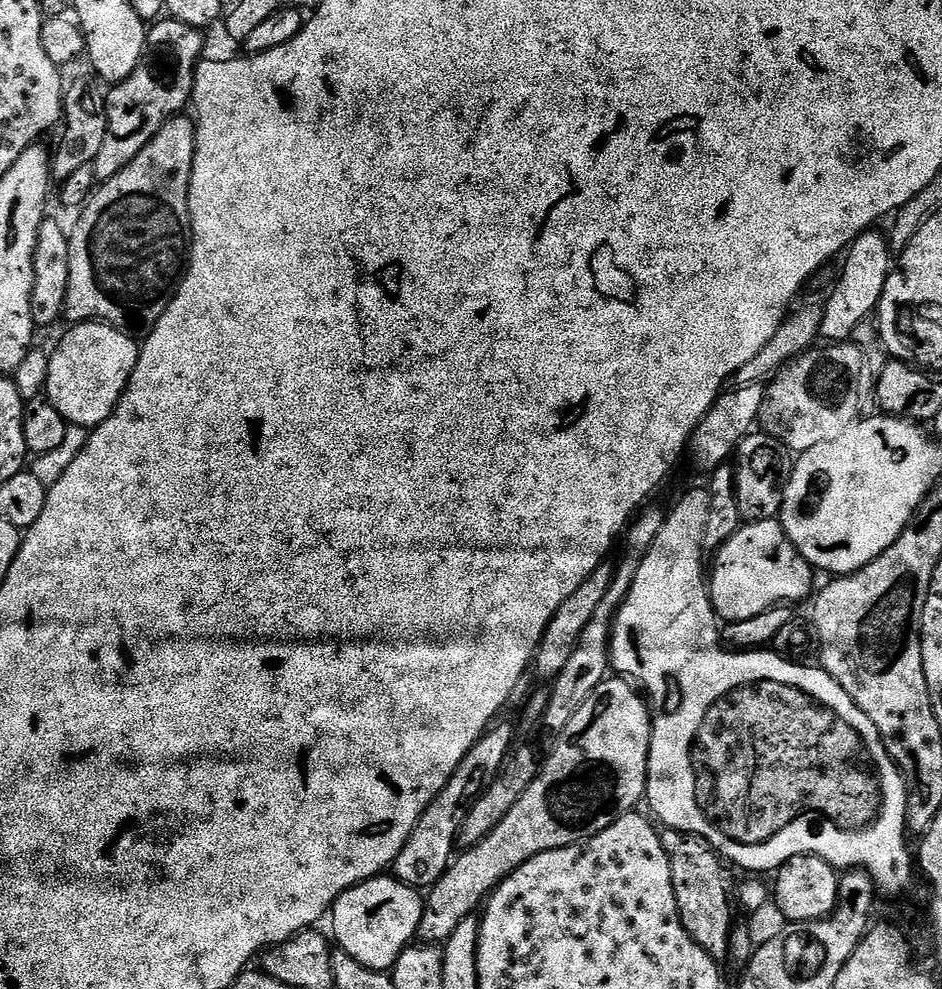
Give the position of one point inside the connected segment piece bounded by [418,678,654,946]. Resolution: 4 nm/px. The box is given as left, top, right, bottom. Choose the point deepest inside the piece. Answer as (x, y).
(597, 770)

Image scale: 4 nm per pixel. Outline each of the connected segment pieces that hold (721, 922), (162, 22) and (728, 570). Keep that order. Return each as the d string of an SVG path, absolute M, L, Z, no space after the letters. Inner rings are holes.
M689 835L675 849L671 849L670 870L678 914L686 934L713 960L720 962L728 954L728 935L734 927L732 904L728 901L728 884L724 881L721 857L701 836Z
M171 18L157 19L147 29L138 66L130 78L111 85L106 92L104 117L108 129L102 150L98 150L94 161L97 181L103 182L121 172L148 145L150 138L158 134L166 121L183 113L184 107L189 107L196 81L196 65L205 55L204 36L201 29Z
M779 519L754 520L745 523L727 542L715 549L716 561L710 564L710 599L712 610L721 621L749 620L777 606L796 606L799 600L813 595L814 569L804 555L790 542Z

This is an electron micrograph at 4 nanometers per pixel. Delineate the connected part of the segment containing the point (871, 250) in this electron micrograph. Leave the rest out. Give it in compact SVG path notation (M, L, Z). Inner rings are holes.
M880 230L863 232L859 238L848 245L843 253L844 269L840 272L840 281L832 288L828 301L823 301L822 326L820 336L828 342L848 342L853 339L856 327L875 313L880 306L882 290L886 290L888 275L894 267L894 253L890 247L890 240Z

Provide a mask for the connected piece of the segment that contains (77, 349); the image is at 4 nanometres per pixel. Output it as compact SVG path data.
M80 322L69 328L72 329L61 338L56 353L53 351L48 357L50 370L46 399L69 425L91 430L106 422L106 418L110 418L110 414L116 409L116 403L120 400L140 357L140 344L132 341L127 331L103 322Z

